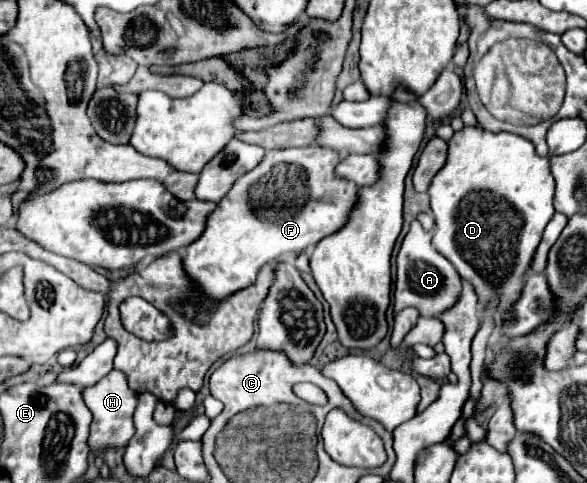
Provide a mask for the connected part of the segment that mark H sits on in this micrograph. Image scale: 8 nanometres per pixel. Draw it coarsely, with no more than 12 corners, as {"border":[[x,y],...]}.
{"border":[[112,370],[84,388],[94,452],[126,448],[138,394]]}

